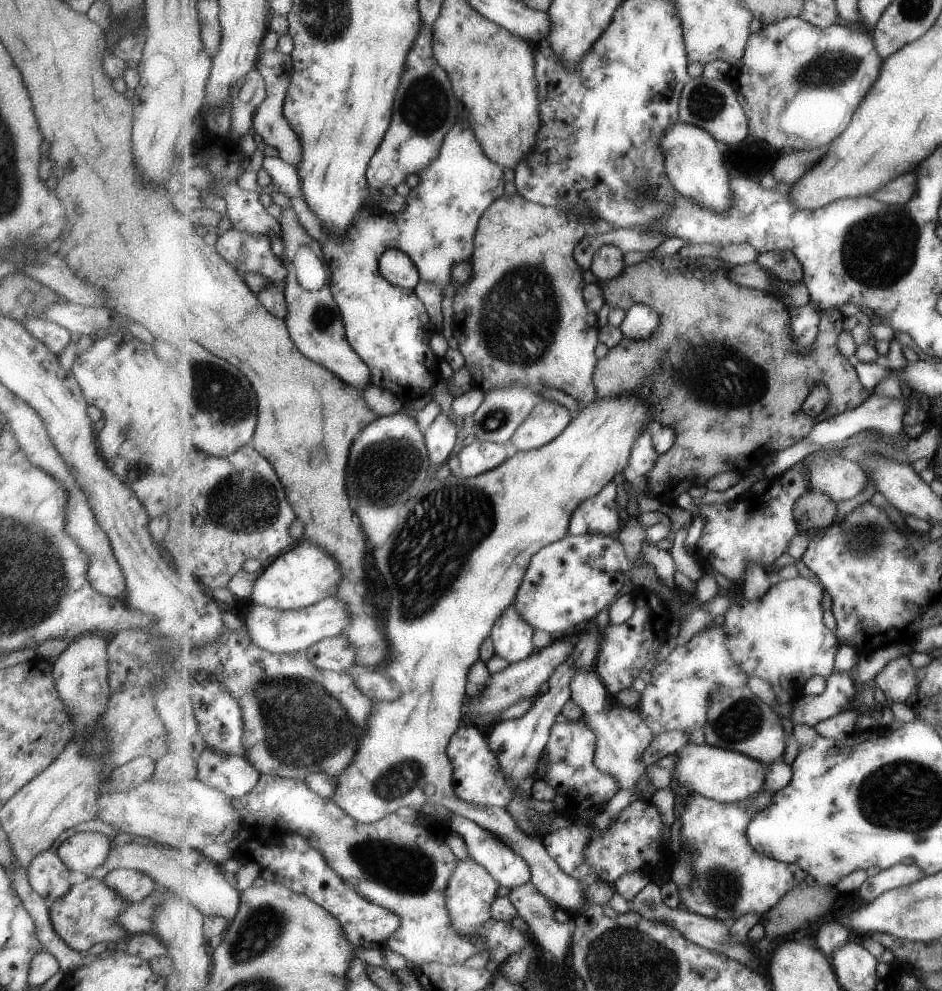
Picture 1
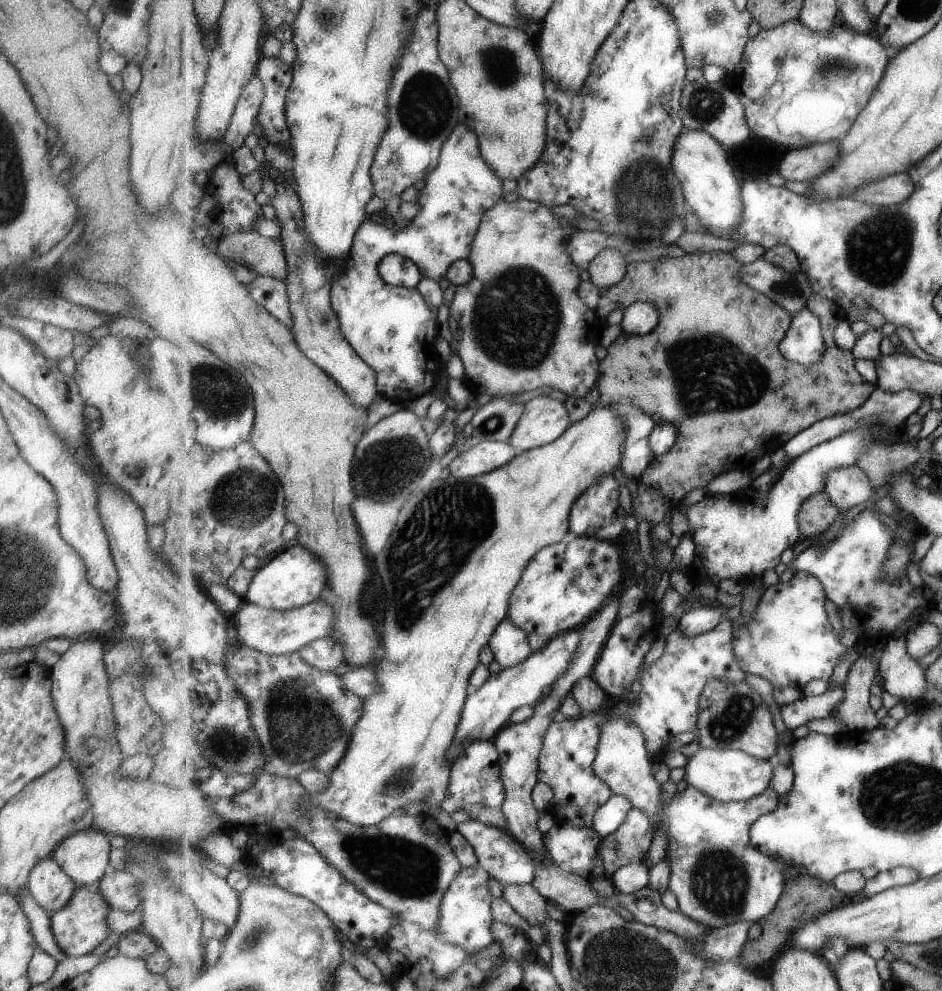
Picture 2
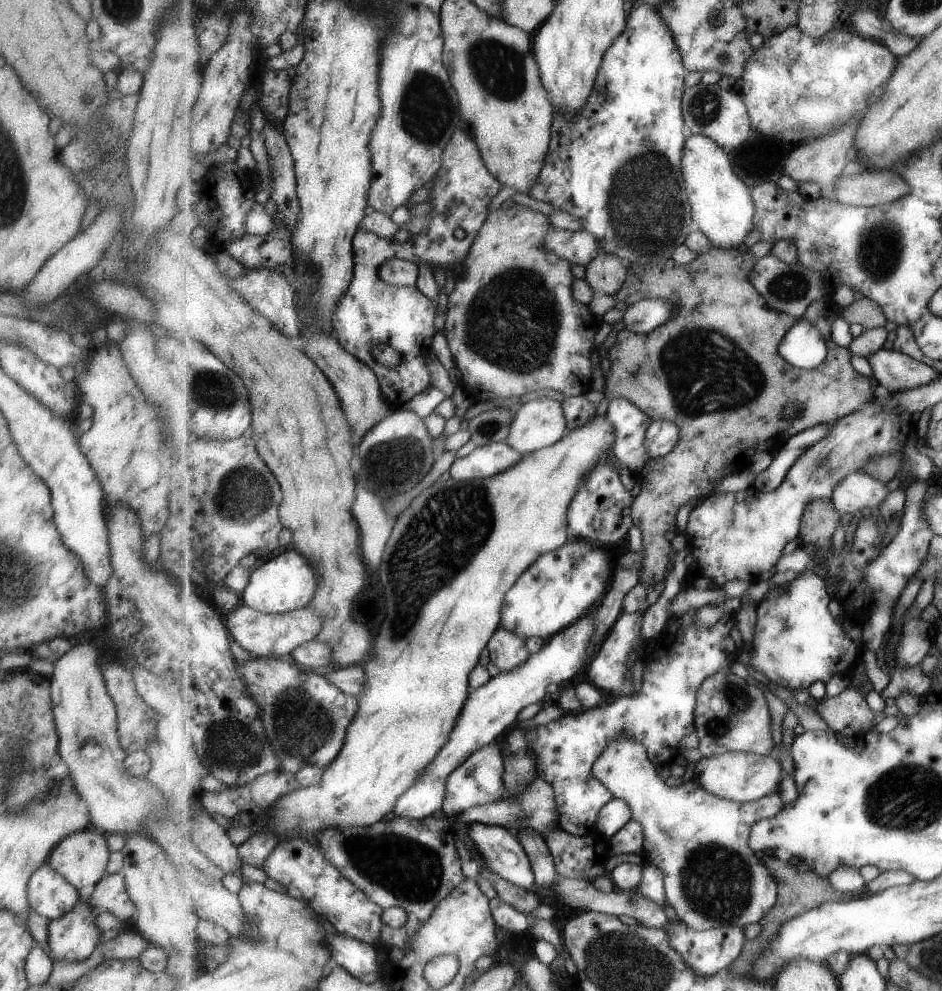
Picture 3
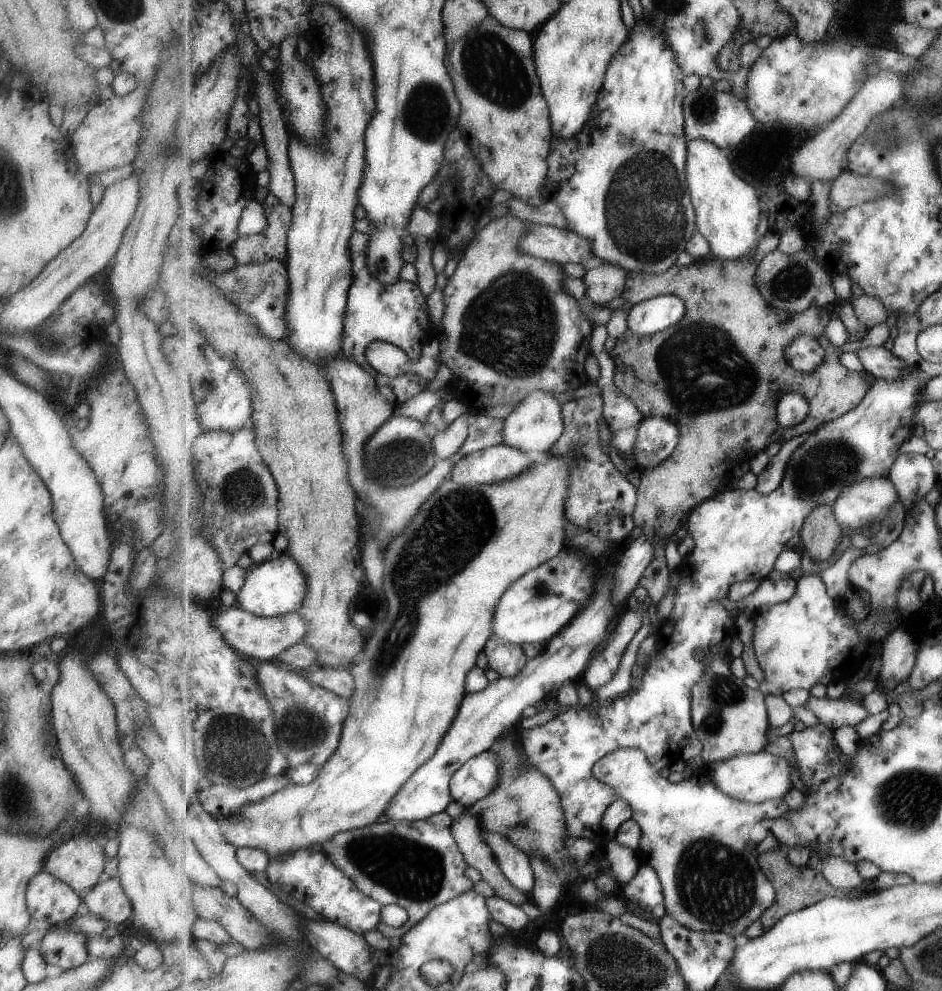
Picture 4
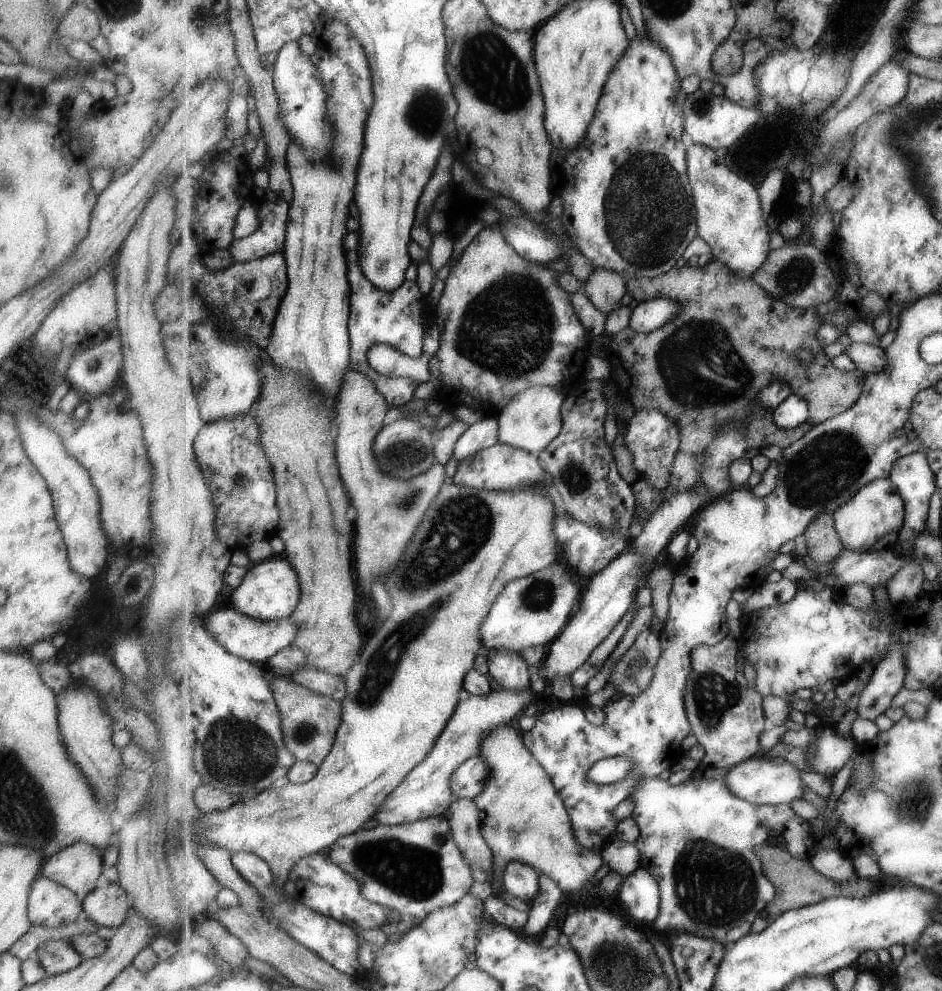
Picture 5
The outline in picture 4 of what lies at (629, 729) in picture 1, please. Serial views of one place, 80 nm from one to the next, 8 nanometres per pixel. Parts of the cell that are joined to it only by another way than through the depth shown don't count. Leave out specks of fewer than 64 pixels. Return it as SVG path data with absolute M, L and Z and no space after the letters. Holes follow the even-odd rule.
M623 747L602 756L601 760L598 760L595 763L592 773L600 781L608 784L611 788L614 788L617 791L619 799L625 799L632 806L632 809L634 810L632 818L641 825L642 831L644 832L640 840L639 853L645 864L656 868L661 882L664 884L664 893L666 896L665 902L668 913L673 916L673 918L676 918L677 922L680 922L683 926L694 931L721 931L735 937L739 936L739 934L744 934L745 929L755 923L756 920L759 920L764 915L764 912L769 910L769 908L773 906L773 903L776 902L776 886L763 872L758 861L759 854L749 846L748 842L751 839L752 828L755 827L758 822L761 822L763 819L773 819L778 815L785 816L785 814L791 810L783 797L766 800L757 804L742 801L733 798L731 795L725 794L720 788L717 788L717 785L710 778L709 772L705 771L696 772L680 783L672 784L667 778L663 778L663 776L659 774L659 771L653 766L653 763L649 762L648 756L643 750L633 747Z

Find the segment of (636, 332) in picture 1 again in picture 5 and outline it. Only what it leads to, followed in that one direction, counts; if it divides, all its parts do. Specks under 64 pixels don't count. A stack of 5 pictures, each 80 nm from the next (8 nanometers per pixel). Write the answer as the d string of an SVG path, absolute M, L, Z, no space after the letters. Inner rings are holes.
M669 298L643 301L633 307L629 327L638 333L648 335L665 326L679 312L681 312L681 306Z

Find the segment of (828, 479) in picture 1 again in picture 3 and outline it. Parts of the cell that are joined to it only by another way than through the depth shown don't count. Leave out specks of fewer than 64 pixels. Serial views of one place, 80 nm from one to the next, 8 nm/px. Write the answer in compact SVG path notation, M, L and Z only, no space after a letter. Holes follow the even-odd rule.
M863 470L850 473L833 492L832 501L841 514L854 515L864 508L876 513L877 508L887 498L887 484L872 478Z

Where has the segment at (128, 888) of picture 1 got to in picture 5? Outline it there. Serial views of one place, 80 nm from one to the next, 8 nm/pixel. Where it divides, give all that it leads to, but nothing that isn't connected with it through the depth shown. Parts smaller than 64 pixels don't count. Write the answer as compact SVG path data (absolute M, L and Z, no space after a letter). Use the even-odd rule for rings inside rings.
M117 884L95 887L81 900L82 910L99 927L117 928L125 922L131 904L128 894Z

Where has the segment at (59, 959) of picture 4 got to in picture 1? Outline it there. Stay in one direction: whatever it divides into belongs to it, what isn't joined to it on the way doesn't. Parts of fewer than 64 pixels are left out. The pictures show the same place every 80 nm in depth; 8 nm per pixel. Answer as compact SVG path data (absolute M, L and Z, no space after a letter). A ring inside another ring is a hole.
M95 876L84 879L81 883L71 885L71 888L49 905L49 919L53 931L67 947L79 954L87 953L87 950L100 942L122 942L126 940L128 933L117 924L117 916L128 904L121 900L113 890L109 890L101 879Z

